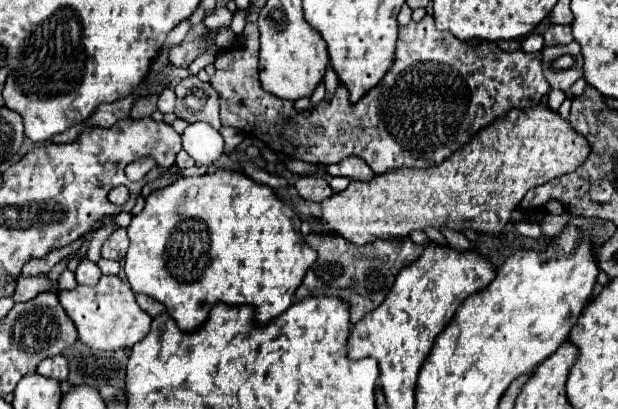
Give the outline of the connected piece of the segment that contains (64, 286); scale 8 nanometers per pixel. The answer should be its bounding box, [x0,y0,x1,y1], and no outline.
[59,270,77,290]

